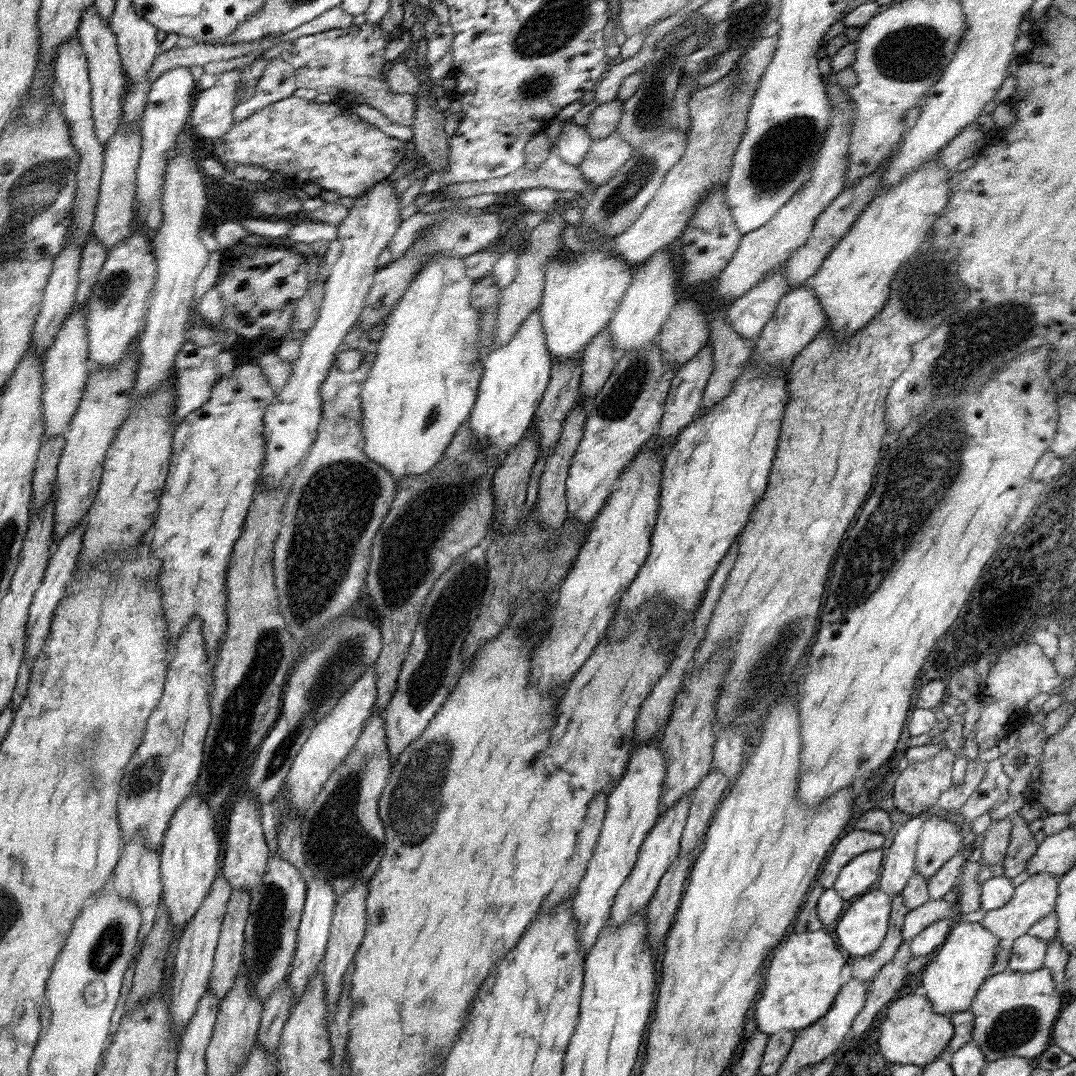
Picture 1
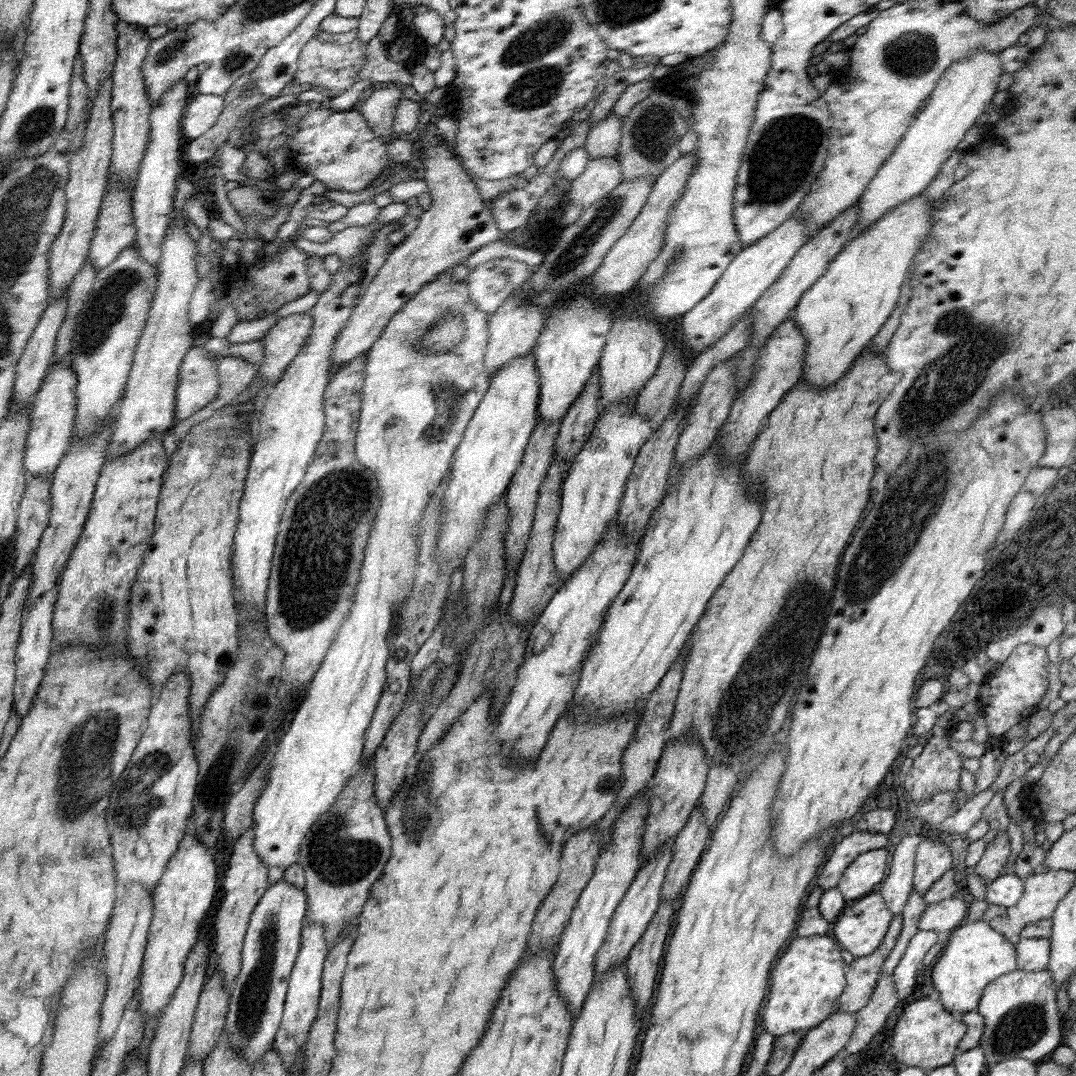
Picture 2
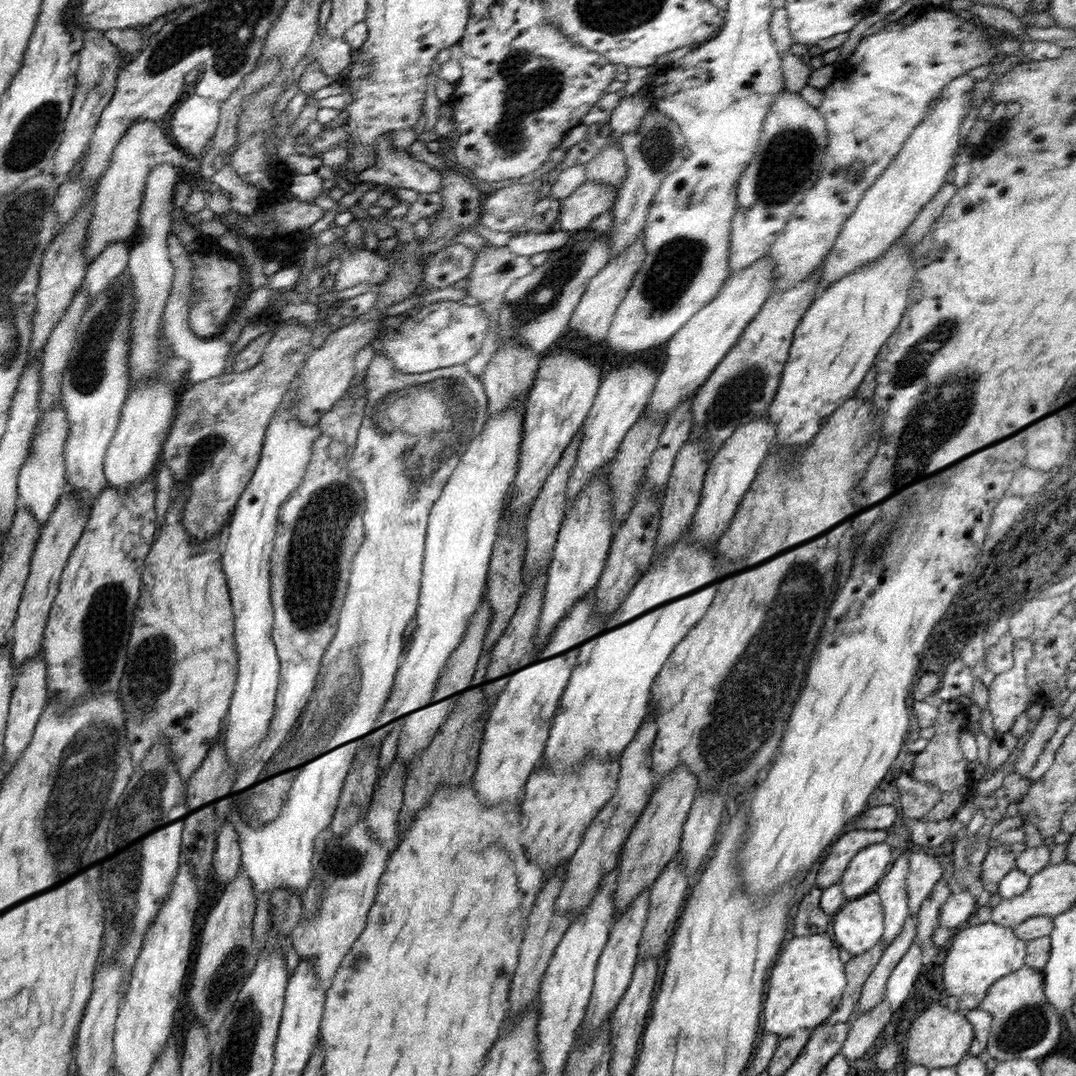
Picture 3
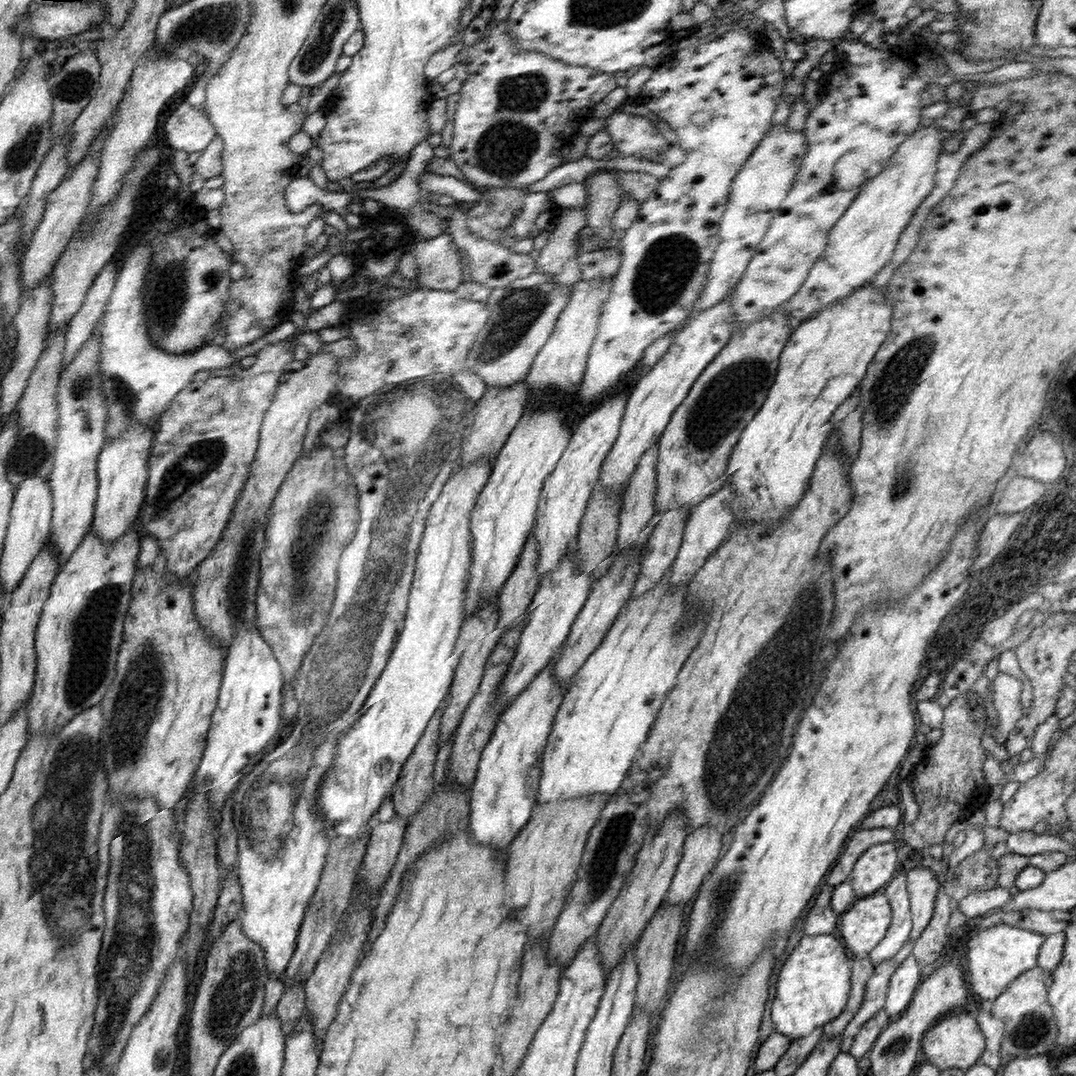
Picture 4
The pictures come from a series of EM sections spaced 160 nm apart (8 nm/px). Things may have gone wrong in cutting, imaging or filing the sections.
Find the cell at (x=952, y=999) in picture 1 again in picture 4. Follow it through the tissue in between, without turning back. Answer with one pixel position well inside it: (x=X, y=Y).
(x=995, y=959)

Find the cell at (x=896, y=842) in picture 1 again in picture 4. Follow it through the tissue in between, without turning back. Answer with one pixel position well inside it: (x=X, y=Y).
(x=898, y=891)

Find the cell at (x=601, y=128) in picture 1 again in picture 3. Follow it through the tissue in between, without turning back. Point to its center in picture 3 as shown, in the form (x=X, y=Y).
(x=609, y=167)

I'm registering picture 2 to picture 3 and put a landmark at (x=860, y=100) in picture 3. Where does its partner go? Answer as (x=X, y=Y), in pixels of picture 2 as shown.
(x=859, y=98)

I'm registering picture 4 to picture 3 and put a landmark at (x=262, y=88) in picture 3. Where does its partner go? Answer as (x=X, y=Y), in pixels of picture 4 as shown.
(x=256, y=90)

